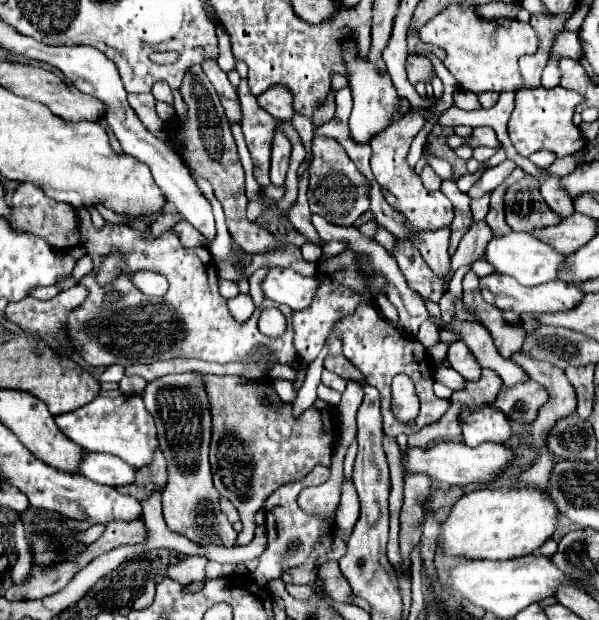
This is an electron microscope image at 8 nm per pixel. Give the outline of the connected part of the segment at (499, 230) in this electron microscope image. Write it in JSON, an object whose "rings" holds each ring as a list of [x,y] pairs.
{"rings":[[[515,169],[515,171],[509,175],[509,179],[491,193],[491,209],[489,209],[487,217],[485,217],[485,223],[491,227],[491,231],[493,231],[495,237],[507,235],[507,233],[511,231],[509,225],[505,223],[505,211],[503,211],[503,205],[501,205],[501,197],[505,195],[505,189],[507,189],[513,181],[519,181],[519,177],[525,177],[525,171]]]}

